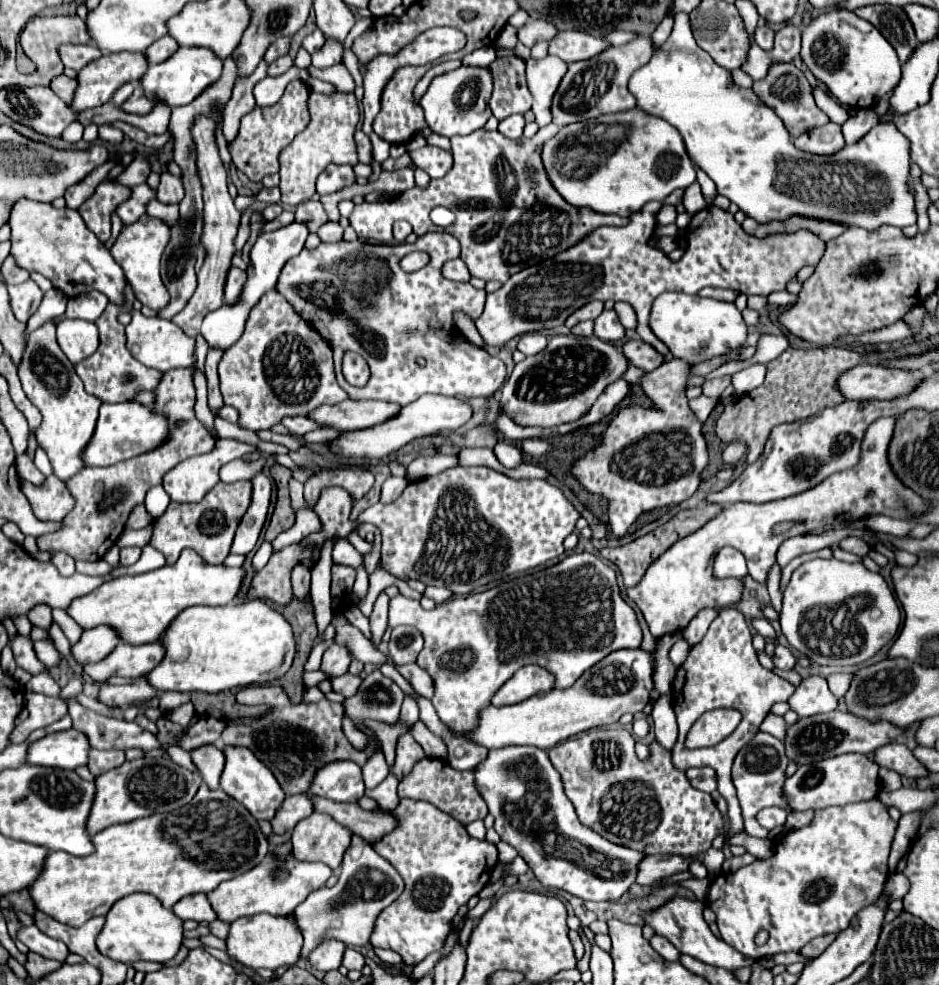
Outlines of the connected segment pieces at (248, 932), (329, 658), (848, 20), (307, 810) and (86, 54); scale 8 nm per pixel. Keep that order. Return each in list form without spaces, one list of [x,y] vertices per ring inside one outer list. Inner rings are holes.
[[[260,913],[254,917],[240,917],[230,925],[230,935],[226,939],[228,955],[238,959],[250,969],[276,969],[282,965],[294,965],[302,951],[302,933],[294,921],[294,915],[276,917],[270,913]]]
[[[332,645],[324,651],[320,669],[330,673],[332,677],[338,677],[338,675],[344,675],[348,671],[350,661],[352,661],[352,655],[344,645]]]
[[[830,9],[820,17],[812,19],[808,27],[804,27],[800,57],[806,63],[806,67],[814,73],[814,77],[828,87],[834,99],[854,109],[872,107],[882,95],[892,91],[900,81],[900,61],[894,47],[882,37],[882,33],[874,25],[870,25],[864,19],[858,19],[852,11],[846,9]]]
[[[300,793],[300,795],[286,797],[286,799],[284,799],[284,805],[282,805],[280,811],[276,813],[276,817],[272,819],[274,833],[284,835],[286,829],[294,829],[294,825],[296,825],[298,821],[306,819],[312,811],[314,811],[314,805],[312,805],[312,799],[310,799],[308,795]]]
[[[62,45],[60,47],[60,59],[64,67],[70,67],[74,71],[80,71],[82,67],[86,67],[88,63],[92,63],[94,59],[102,55],[104,53],[92,45]]]

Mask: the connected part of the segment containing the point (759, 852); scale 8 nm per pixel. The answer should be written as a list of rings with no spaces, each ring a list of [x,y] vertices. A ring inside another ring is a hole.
[[[738,833],[730,839],[732,845],[742,845],[748,853],[752,853],[756,859],[766,859],[766,857],[772,857],[774,853],[774,843],[768,841],[768,839],[756,839],[756,837],[750,837],[746,833]]]

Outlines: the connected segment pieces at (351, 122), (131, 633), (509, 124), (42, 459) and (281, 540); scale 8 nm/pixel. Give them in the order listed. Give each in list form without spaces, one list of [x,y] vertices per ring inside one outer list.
[[[310,93],[308,97],[308,111],[310,111],[310,123],[308,127],[284,149],[280,155],[280,191],[282,191],[282,203],[290,207],[298,207],[302,201],[308,201],[316,193],[316,177],[326,169],[326,165],[356,165],[356,141],[354,131],[358,123],[358,103],[354,93],[334,93],[334,95],[322,95],[322,93]]]
[[[184,549],[174,565],[164,565],[156,571],[142,575],[118,577],[96,591],[74,599],[66,609],[82,629],[92,629],[100,623],[114,627],[122,641],[130,645],[142,645],[156,641],[164,635],[168,625],[186,607],[194,605],[228,605],[236,599],[246,571],[242,567],[226,565],[206,565],[194,549]]]
[[[512,115],[512,117],[508,117],[506,121],[502,121],[498,125],[498,131],[502,135],[510,137],[510,139],[520,139],[522,137],[522,131],[524,131],[524,125],[526,125],[526,121],[524,121],[522,115]]]
[[[38,446],[34,456],[34,464],[46,477],[53,474],[53,469],[45,451]]]
[[[310,507],[300,509],[296,513],[296,523],[274,539],[274,551],[280,551],[290,543],[298,543],[300,537],[306,537],[310,533],[320,533],[320,531],[322,531],[322,523],[320,523],[320,517],[314,513],[314,509]]]

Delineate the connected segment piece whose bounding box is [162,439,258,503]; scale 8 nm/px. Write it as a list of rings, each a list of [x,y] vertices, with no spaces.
[[[220,439],[214,447],[212,453],[206,453],[206,455],[198,455],[198,457],[190,457],[182,463],[178,463],[174,469],[170,469],[170,473],[166,473],[164,477],[164,489],[166,493],[170,495],[172,501],[178,501],[178,503],[188,503],[188,501],[200,501],[214,485],[216,485],[216,473],[218,469],[228,463],[228,461],[234,461],[234,459],[244,459],[248,457],[250,453],[254,453],[258,447],[256,445],[250,445],[250,443],[242,443],[242,441],[236,441],[236,439]]]

